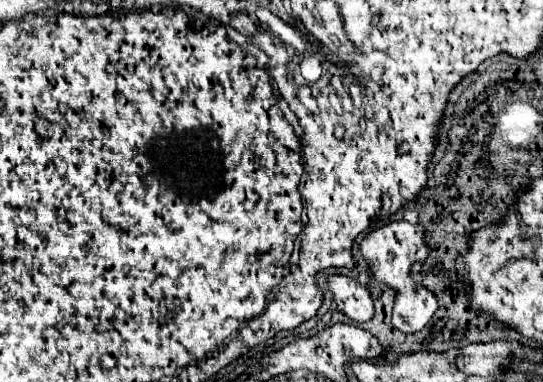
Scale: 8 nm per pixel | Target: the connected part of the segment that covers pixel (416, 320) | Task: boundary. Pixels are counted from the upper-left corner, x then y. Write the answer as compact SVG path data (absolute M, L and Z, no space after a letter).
M405 220L391 222L383 228L371 230L361 240L359 250L369 264L369 276L375 278L377 282L383 282L383 284L395 288L395 292L397 292L392 311L393 326L399 328L401 332L421 330L437 310L437 300L435 300L433 292L429 292L425 286L417 284L411 278L411 266L429 256L429 248L425 244L425 230L421 226L409 224Z

